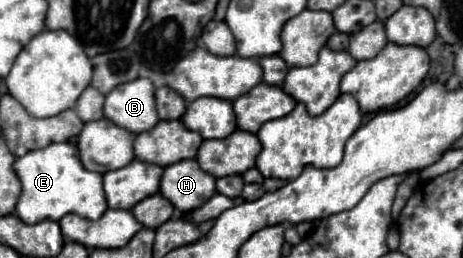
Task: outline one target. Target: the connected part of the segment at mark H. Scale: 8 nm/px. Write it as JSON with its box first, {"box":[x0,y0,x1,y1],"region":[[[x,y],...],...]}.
{"box":[159,160,215,212],"region":[[[181,160],[163,170],[159,192],[181,212],[191,212],[215,194],[215,178],[203,172],[197,160]]]}

